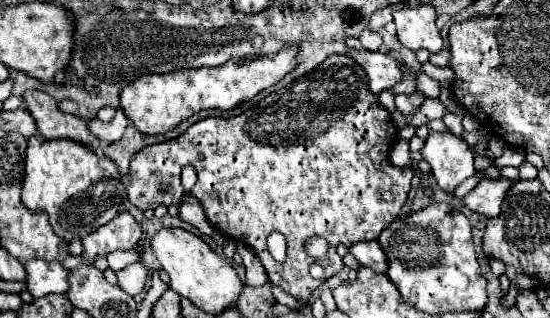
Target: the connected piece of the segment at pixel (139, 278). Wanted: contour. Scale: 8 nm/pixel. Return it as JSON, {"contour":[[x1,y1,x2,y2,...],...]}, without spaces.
{"contour":[[132,263,132,265,128,265,126,269,118,271,116,275,118,275,120,287,134,297,134,295,138,295,138,293,144,289,148,271,146,271,146,265,144,265,144,263]]}

